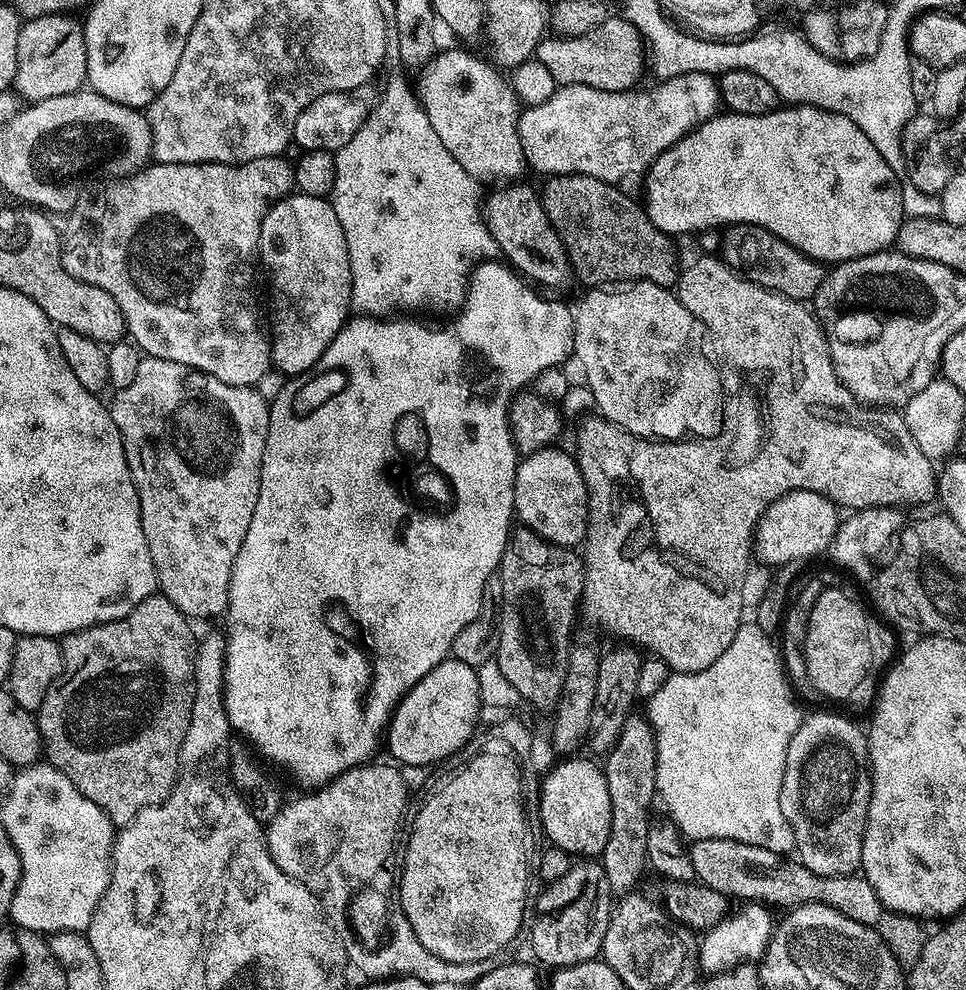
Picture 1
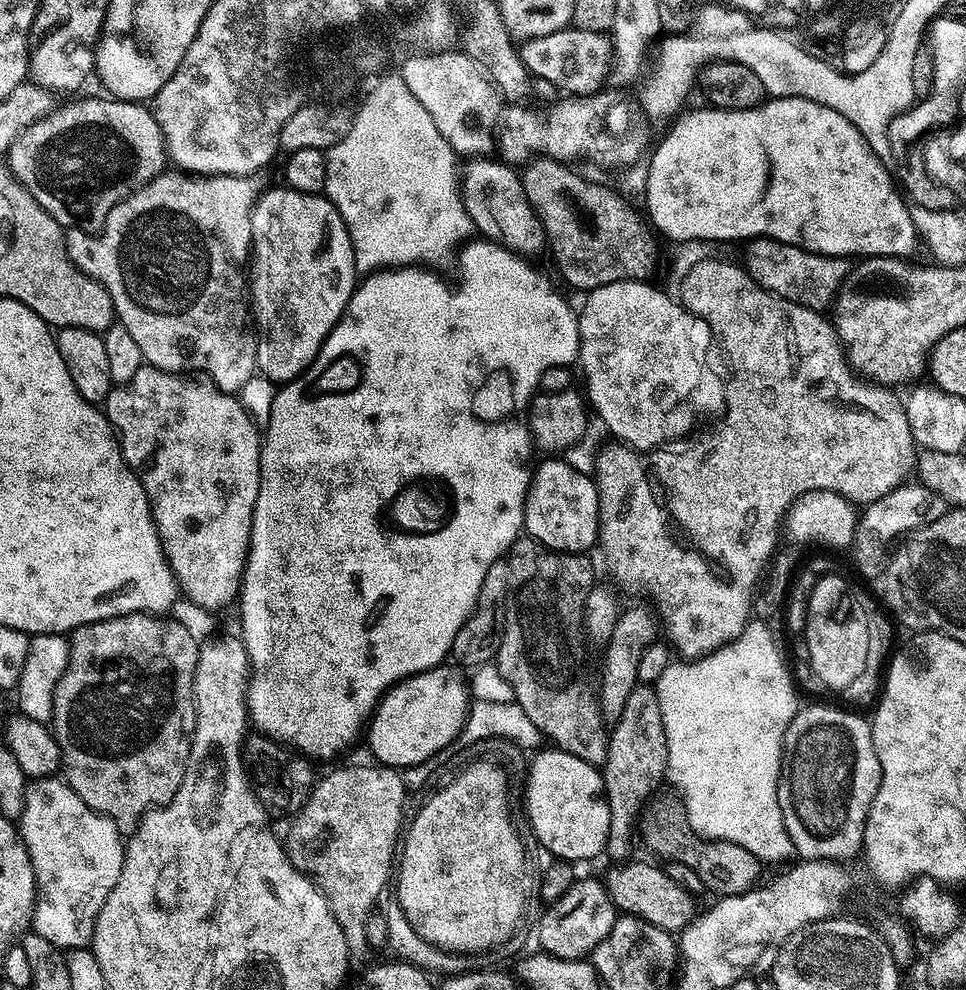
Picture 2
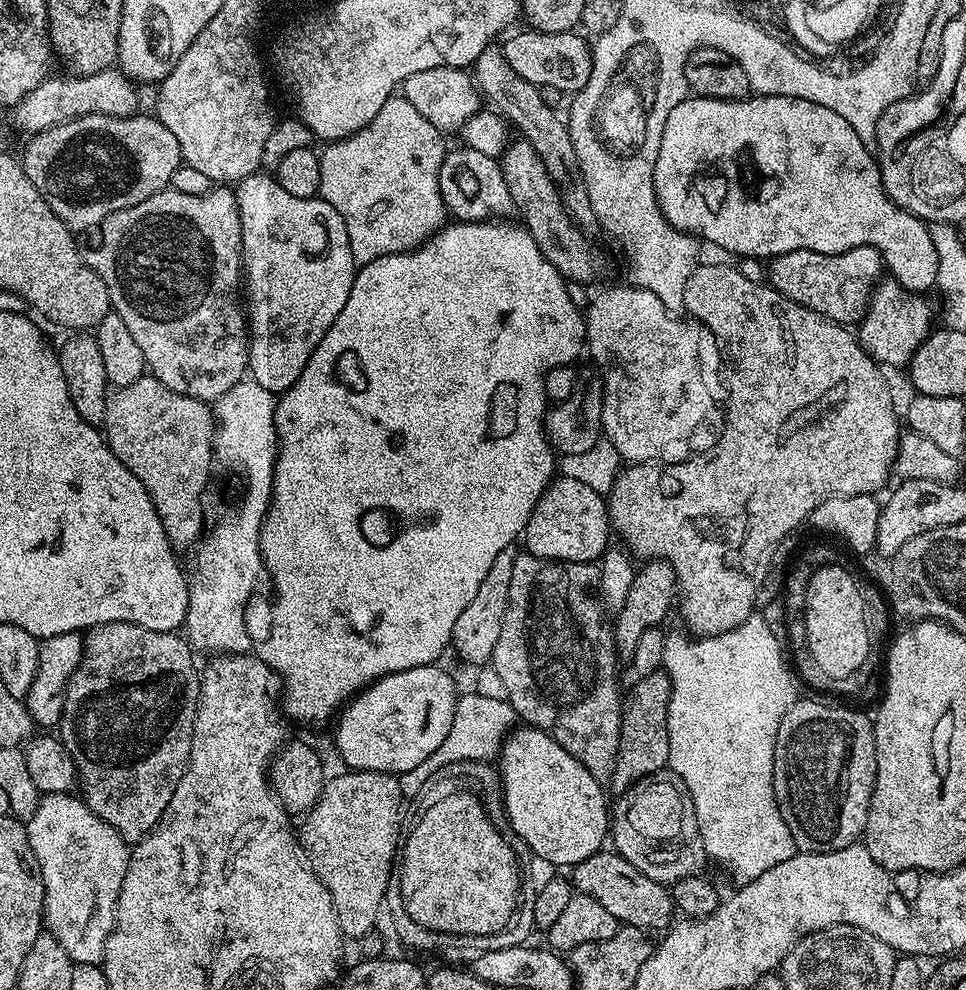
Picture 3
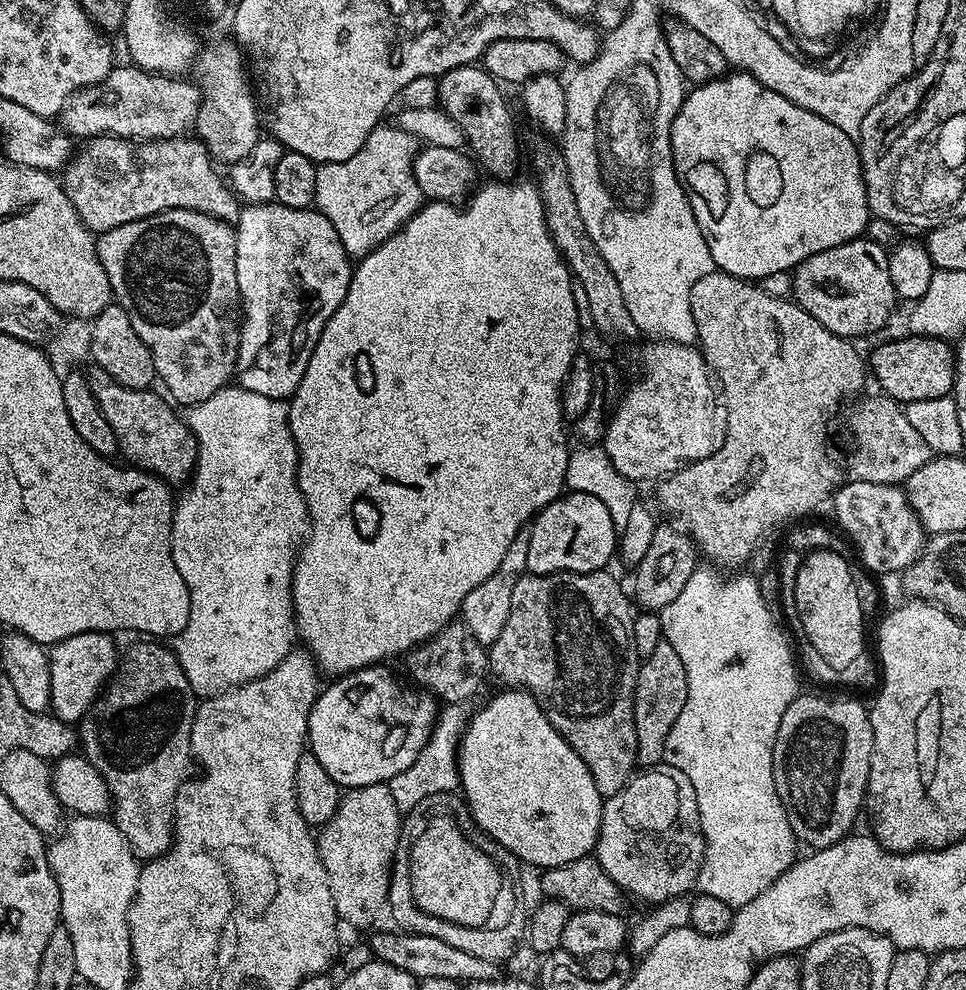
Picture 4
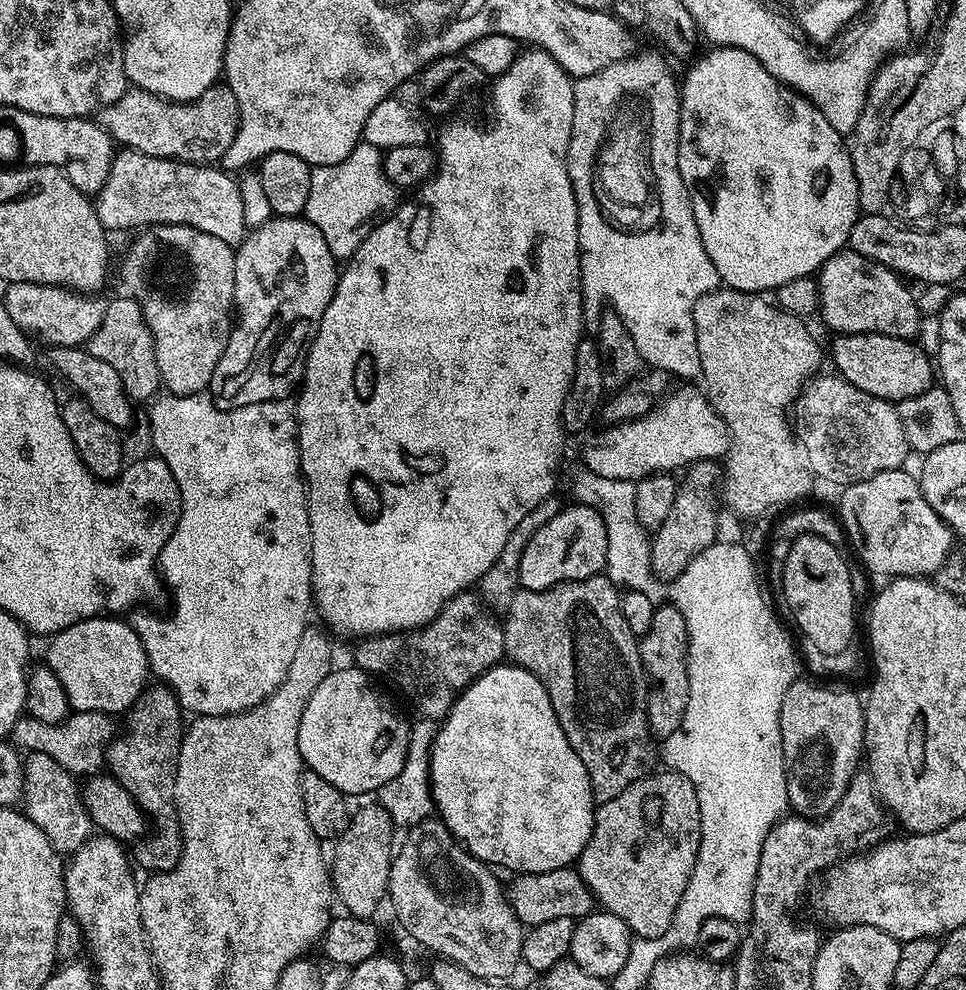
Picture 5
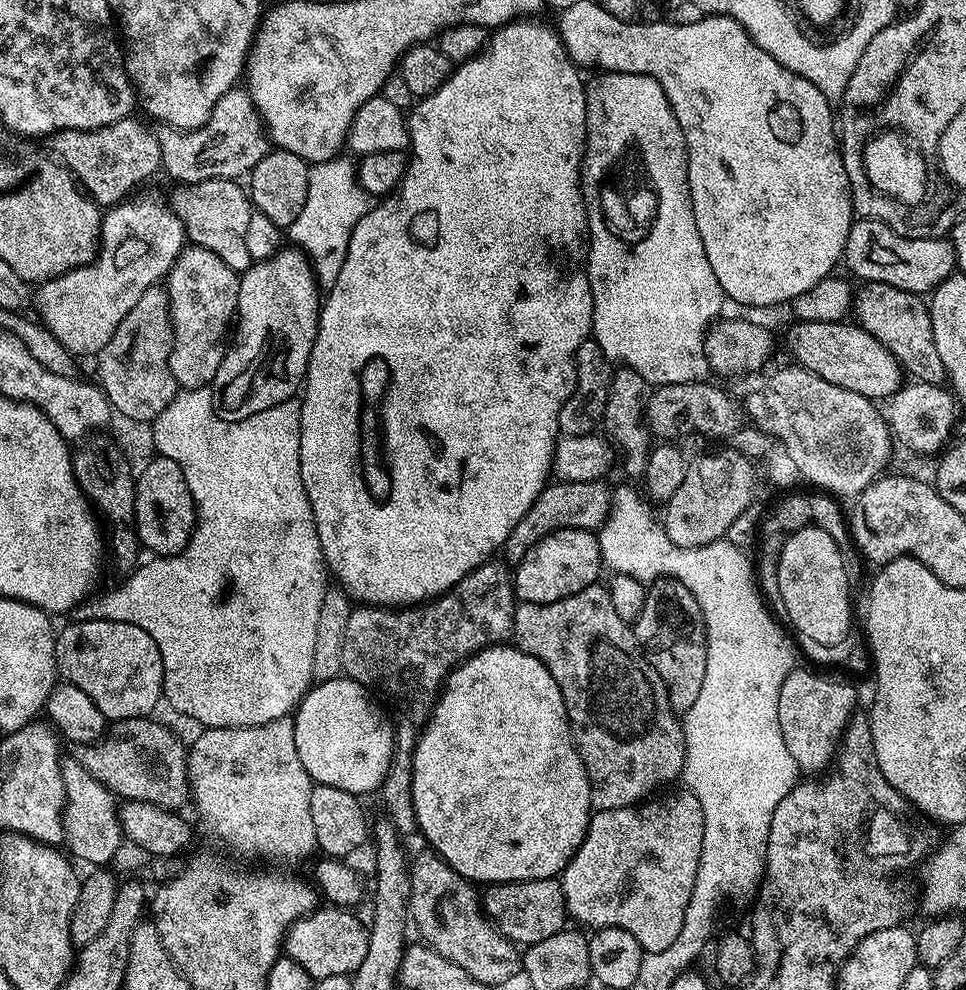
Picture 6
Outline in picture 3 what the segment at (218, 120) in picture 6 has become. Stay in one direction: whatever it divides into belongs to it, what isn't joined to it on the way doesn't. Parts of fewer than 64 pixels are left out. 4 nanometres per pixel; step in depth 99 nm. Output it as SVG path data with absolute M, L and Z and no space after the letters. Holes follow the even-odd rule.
M115 67L106 68L89 76L49 75L34 91L26 94L11 109L11 123L27 134L45 132L67 120L73 120L86 114L106 114L107 116L135 116L140 104L140 96L136 93L137 85L129 80L123 72Z

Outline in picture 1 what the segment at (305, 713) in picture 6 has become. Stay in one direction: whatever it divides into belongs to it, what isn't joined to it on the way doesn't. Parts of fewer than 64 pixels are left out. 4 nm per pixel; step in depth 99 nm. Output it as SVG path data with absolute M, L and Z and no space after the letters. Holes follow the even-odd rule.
M451 658L443 660L441 664L434 666L434 670L430 670L430 674L426 674L426 678L418 681L396 705L396 711L392 713L386 729L386 748L388 744L388 752L393 756L391 759L400 766L436 766L439 760L444 760L447 756L448 759L455 757L456 753L477 735L476 723L480 720L480 710L482 711L482 703L477 669L466 666L466 662Z

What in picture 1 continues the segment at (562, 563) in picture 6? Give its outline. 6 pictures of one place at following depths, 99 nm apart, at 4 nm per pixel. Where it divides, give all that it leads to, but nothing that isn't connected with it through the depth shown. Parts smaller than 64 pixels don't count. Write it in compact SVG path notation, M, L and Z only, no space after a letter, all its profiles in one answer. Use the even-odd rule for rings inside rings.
M549 446L523 457L516 465L514 506L515 515L523 527L537 532L549 544L575 549L588 533L588 491L582 470L576 465L576 456L572 452L563 452L560 446Z

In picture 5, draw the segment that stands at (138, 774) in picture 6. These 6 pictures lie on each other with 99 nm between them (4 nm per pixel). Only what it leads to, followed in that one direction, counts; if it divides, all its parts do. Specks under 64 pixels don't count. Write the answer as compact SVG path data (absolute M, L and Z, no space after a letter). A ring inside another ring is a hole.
M76 712L69 715L62 724L51 724L25 714L12 727L10 740L25 753L47 754L49 758L54 758L54 762L58 762L58 766L62 766L73 776L87 778L97 775L105 767L106 746L114 739L112 720L111 715L102 712Z

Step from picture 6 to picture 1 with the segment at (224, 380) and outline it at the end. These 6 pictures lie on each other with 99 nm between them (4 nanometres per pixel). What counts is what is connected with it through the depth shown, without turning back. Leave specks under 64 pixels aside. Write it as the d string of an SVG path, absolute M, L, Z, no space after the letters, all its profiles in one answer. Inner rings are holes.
M289 194L282 200L277 200L275 204L269 208L268 213L264 215L262 230L260 231L260 254L259 263L268 267L268 276L272 279L272 328L270 324L270 343L272 346L272 368L275 371L285 372L285 377L300 376L306 370L310 370L314 366L314 362L318 362L318 358L322 358L324 351L330 346L330 342L334 342L344 325L350 319L348 308L353 307L352 302L352 271L350 270L350 254L346 250L346 234L342 234L342 222L338 222L338 214L334 214L334 206L331 199L314 198L313 196L301 196L299 194Z

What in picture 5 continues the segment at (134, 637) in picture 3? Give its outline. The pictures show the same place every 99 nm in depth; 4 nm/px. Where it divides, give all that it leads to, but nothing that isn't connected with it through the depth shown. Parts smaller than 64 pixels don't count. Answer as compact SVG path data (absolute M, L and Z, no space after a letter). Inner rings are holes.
M149 686L128 709L128 729L124 736L117 735L106 748L107 771L131 794L134 802L138 802L138 806L144 809L151 827L152 824L156 827L156 832L149 831L135 845L135 867L145 868L148 874L174 870L184 849L180 819L176 816L174 803L180 741L186 731L185 721L180 721L180 716L182 709L178 698L167 686Z

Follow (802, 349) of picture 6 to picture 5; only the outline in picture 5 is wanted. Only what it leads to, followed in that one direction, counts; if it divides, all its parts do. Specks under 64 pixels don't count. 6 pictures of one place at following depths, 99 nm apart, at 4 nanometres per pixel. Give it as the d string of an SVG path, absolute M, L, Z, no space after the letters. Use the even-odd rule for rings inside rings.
M877 332L836 334L832 340L832 364L846 382L889 402L899 402L922 394L934 384L934 364L912 340Z

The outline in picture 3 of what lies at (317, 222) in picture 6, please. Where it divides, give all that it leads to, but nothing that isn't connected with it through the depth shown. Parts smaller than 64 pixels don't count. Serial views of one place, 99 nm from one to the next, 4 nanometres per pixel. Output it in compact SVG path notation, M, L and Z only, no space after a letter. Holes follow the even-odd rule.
M393 94L362 130L353 132L344 140L329 143L325 147L328 149L319 153L322 170L320 196L334 206L342 222L346 222L350 250L357 265L363 266L390 254L411 252L445 227L446 209L438 186L438 174L446 151L443 139L440 129L422 118L403 94Z

